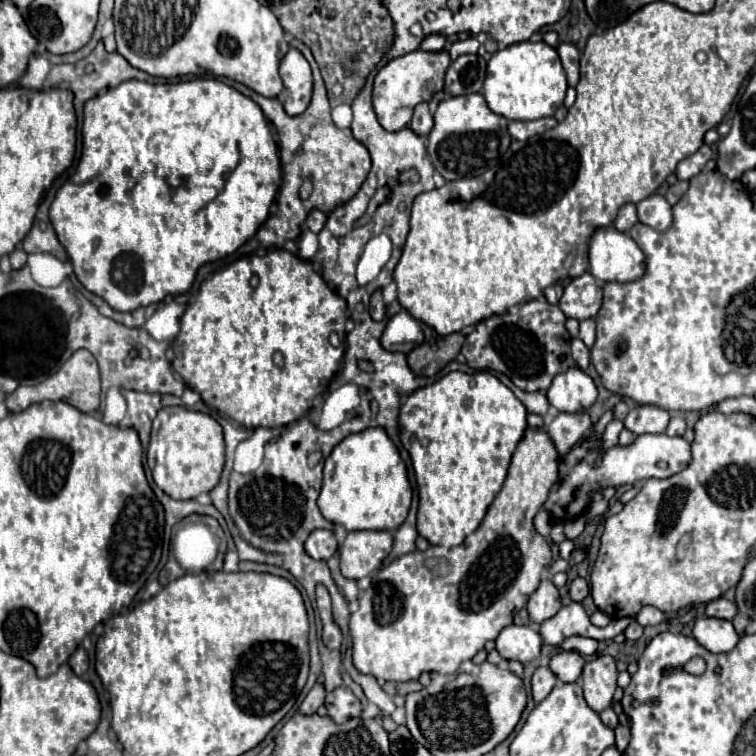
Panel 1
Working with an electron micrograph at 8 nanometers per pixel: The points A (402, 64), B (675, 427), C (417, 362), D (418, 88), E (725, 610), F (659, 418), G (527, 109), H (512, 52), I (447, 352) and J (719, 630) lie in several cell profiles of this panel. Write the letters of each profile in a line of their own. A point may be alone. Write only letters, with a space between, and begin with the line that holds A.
A D
B
C I
E
F
G H
J

